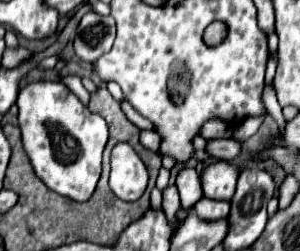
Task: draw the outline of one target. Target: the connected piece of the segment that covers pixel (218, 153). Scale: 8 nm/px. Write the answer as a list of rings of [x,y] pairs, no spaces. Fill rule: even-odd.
[[[210,139],[208,141],[208,153],[216,159],[236,159],[240,155],[242,147],[238,141],[232,141],[232,139]]]

